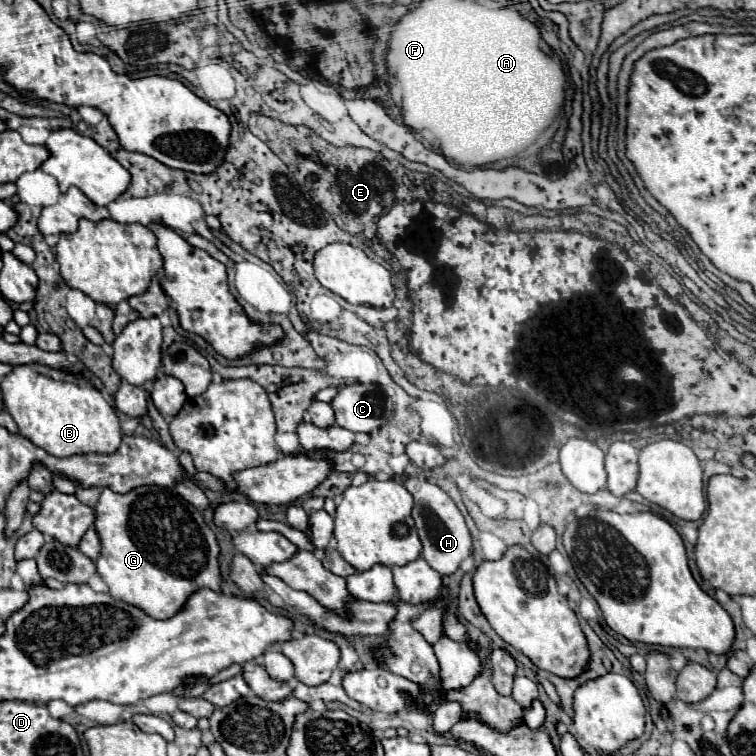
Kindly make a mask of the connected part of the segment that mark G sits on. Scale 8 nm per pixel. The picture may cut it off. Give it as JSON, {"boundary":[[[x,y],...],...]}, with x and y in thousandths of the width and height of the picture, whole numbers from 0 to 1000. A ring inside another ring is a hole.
{"boundary":[[[208,642],[179,644],[171,652],[136,647],[131,665],[126,668],[126,700],[134,713],[134,731],[126,742],[128,758],[144,774],[147,787],[173,800],[184,800],[192,811],[200,811],[200,816],[221,819],[231,813],[247,790],[266,776],[292,782],[292,758],[287,742],[290,721],[284,705],[271,692],[266,676],[229,647],[216,647]]]}

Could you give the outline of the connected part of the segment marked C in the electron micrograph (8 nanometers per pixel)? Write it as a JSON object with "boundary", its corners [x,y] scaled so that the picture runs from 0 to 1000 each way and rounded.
{"boundary":[[[483,507],[451,512],[438,538],[443,541],[443,560],[467,573],[491,573],[496,565],[515,560],[520,546],[520,530],[504,512]]]}

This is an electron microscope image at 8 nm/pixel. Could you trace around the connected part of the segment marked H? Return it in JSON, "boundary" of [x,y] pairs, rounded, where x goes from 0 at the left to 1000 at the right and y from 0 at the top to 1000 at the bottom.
{"boundary":[[[538,631],[533,636],[533,642],[541,647],[541,652],[549,660],[552,673],[546,673],[546,687],[549,687],[552,702],[554,702],[554,713],[560,718],[557,737],[583,761],[597,761],[599,755],[604,755],[607,745],[623,734],[623,708],[618,702],[610,676],[604,673],[599,660],[583,644],[578,644],[575,639],[565,636],[565,634]]]}

